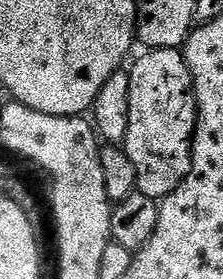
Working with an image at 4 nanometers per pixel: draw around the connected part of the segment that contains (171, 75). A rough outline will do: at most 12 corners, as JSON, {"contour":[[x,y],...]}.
{"contour":[[180,49],[129,68],[121,147],[162,202],[191,173],[199,109]]}

